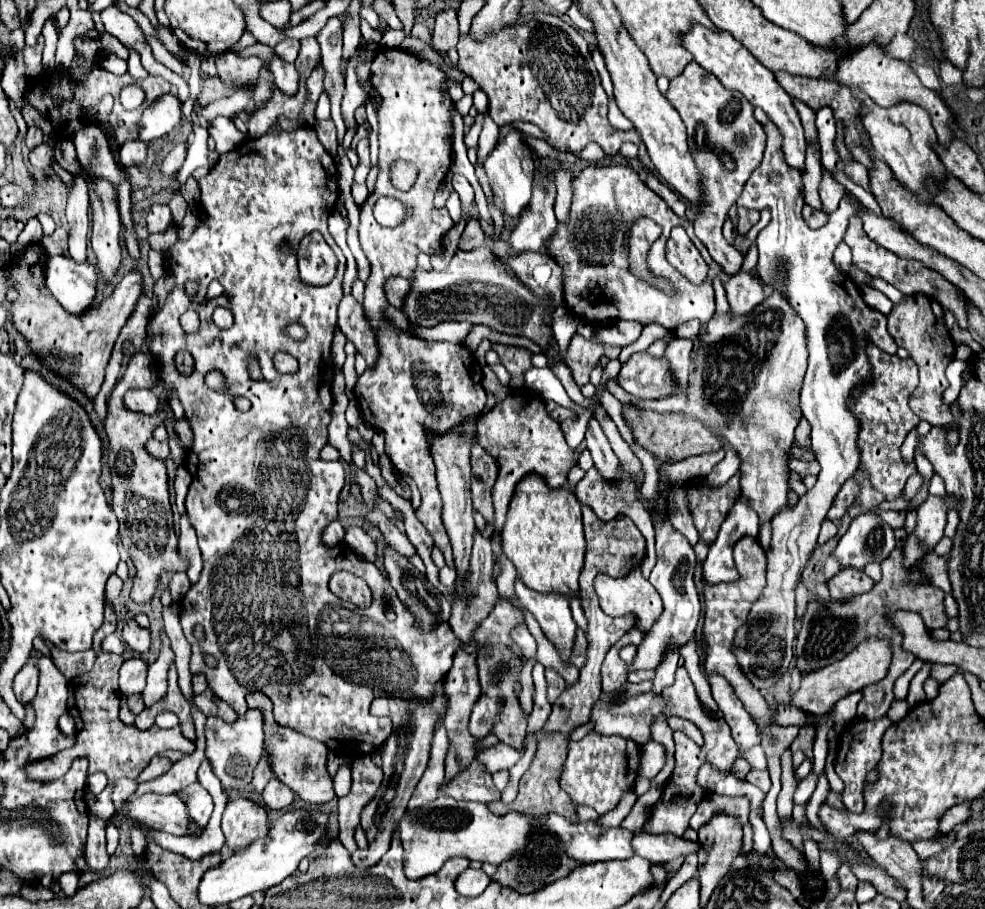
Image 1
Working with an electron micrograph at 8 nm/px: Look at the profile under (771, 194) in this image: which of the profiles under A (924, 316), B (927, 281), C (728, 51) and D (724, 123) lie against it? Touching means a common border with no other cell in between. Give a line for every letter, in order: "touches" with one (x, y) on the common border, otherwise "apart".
A: touches (890, 333)
B: touches (847, 226)
C: touches (782, 148)
D: touches (759, 163)

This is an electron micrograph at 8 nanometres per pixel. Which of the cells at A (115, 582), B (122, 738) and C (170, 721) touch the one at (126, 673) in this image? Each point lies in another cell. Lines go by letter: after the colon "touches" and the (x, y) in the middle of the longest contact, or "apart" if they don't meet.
A: apart
B: touches (118, 677)
C: apart

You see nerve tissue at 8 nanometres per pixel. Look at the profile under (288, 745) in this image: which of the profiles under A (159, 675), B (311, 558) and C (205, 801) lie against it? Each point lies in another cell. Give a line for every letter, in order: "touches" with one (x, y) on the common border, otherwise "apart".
A: apart
B: touches (283, 725)
C: apart

